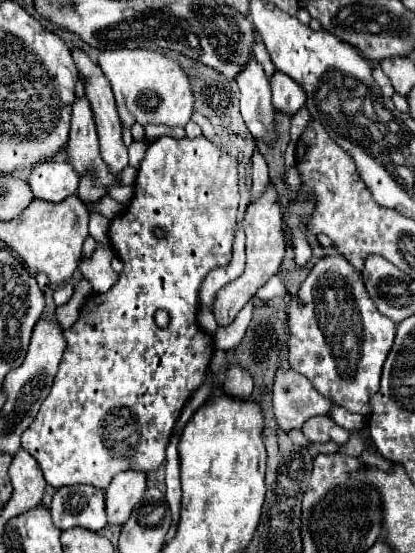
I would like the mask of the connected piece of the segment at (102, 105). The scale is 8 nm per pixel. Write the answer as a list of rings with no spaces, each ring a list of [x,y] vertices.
[[[73,50],[71,54],[73,54],[73,60],[77,64],[77,70],[79,70],[81,78],[85,80],[85,94],[87,94],[87,98],[91,102],[91,110],[93,110],[95,124],[97,124],[97,134],[99,134],[99,144],[101,144],[101,158],[109,166],[109,172],[113,172],[117,176],[117,172],[121,172],[123,168],[127,168],[129,160],[127,160],[127,148],[125,148],[125,144],[121,140],[121,120],[117,116],[115,96],[113,96],[111,84],[105,78],[105,74],[101,72],[101,68],[97,64],[93,64],[85,52]]]

